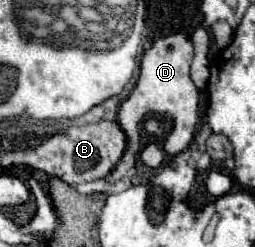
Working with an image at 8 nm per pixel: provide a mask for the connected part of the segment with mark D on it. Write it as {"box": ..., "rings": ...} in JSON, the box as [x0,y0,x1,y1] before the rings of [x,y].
{"box":[106,33,200,183],"rings":[[[182,33],[160,37],[152,43],[150,49],[144,51],[136,87],[130,93],[130,97],[120,103],[120,109],[118,109],[118,123],[124,129],[124,133],[128,135],[128,147],[126,147],[124,157],[120,159],[120,163],[108,173],[108,177],[106,177],[108,183],[116,183],[136,165],[138,153],[146,139],[142,125],[148,117],[152,117],[150,113],[156,113],[156,117],[164,117],[164,119],[172,121],[172,129],[166,133],[166,137],[162,141],[162,149],[168,155],[178,155],[188,149],[188,145],[194,137],[196,123],[198,123],[198,99],[200,99],[200,91],[192,83],[190,73],[188,73],[192,57],[194,57],[192,41]]]}

